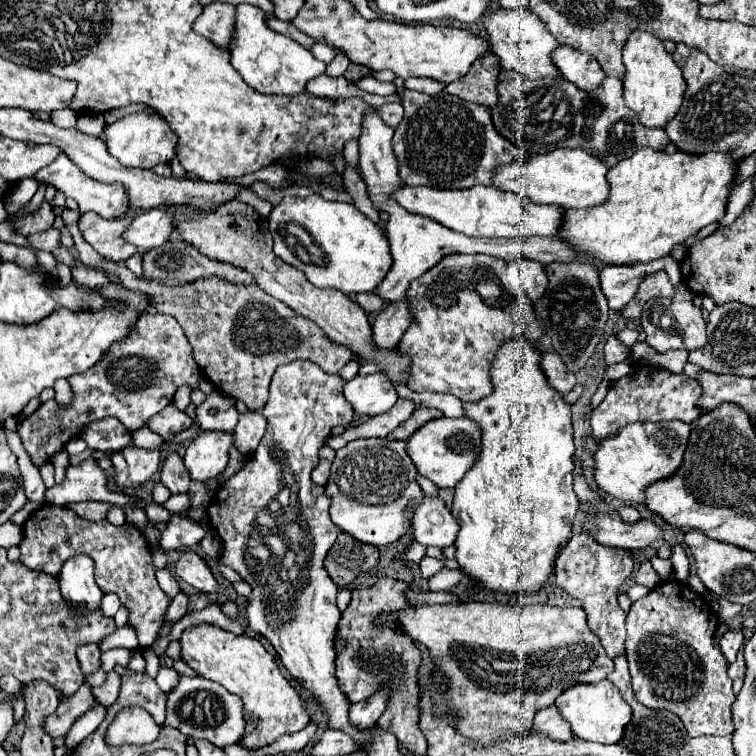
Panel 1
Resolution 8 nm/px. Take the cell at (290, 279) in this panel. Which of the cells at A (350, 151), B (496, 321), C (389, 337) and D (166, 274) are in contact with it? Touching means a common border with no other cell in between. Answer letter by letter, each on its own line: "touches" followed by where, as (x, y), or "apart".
A: apart
B: touches (408, 363)
C: touches (372, 341)
D: touches (214, 259)

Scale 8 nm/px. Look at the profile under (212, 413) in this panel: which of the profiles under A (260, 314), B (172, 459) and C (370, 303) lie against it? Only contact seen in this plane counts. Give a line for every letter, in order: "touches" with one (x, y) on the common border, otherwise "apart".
A: touches (225, 395)
B: apart
C: apart

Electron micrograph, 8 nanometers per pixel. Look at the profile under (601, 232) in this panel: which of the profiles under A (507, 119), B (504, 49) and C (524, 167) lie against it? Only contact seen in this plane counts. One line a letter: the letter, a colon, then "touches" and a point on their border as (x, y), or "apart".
A: touches (634, 152)
B: apart
C: touches (597, 204)

